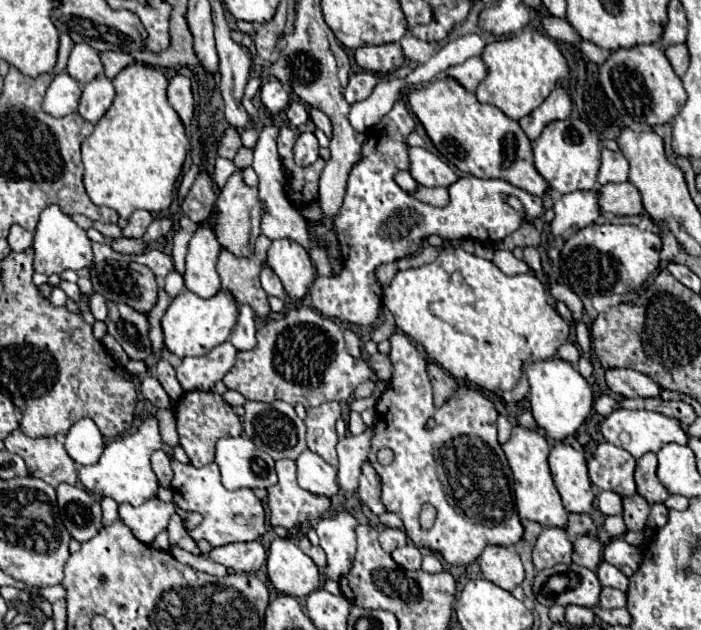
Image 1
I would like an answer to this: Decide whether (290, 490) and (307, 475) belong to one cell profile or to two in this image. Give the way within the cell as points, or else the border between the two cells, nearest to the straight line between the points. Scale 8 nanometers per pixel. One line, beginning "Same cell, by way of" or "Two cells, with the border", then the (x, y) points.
Two cells, with the border (296, 462), (298, 485), (300, 485), (302, 489), (306, 489), (306, 491), (312, 493), (312, 495), (327, 497), (328, 499), (331, 499), (333, 501)

